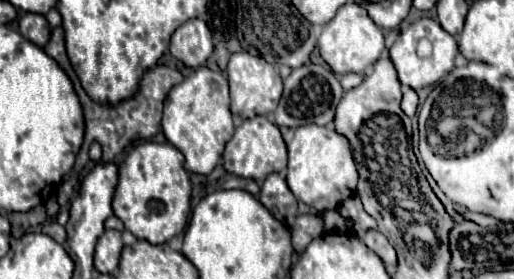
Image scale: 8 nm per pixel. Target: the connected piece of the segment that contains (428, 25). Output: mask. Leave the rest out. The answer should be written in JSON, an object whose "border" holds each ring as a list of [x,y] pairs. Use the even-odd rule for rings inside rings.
{"border":[[[419,19],[415,23],[411,23],[407,29],[403,29],[399,33],[397,41],[389,49],[391,61],[393,61],[393,65],[395,65],[397,73],[399,73],[401,85],[407,85],[407,87],[411,87],[415,91],[421,89],[421,87],[439,83],[453,69],[453,61],[455,61],[457,53],[459,53],[459,49],[457,49],[457,41],[453,39],[453,35],[449,35],[445,29],[441,29],[441,25],[437,21],[433,21],[433,19]],[[423,37],[427,37],[433,43],[433,55],[427,57],[427,59],[421,59],[415,53],[415,45]]]}

